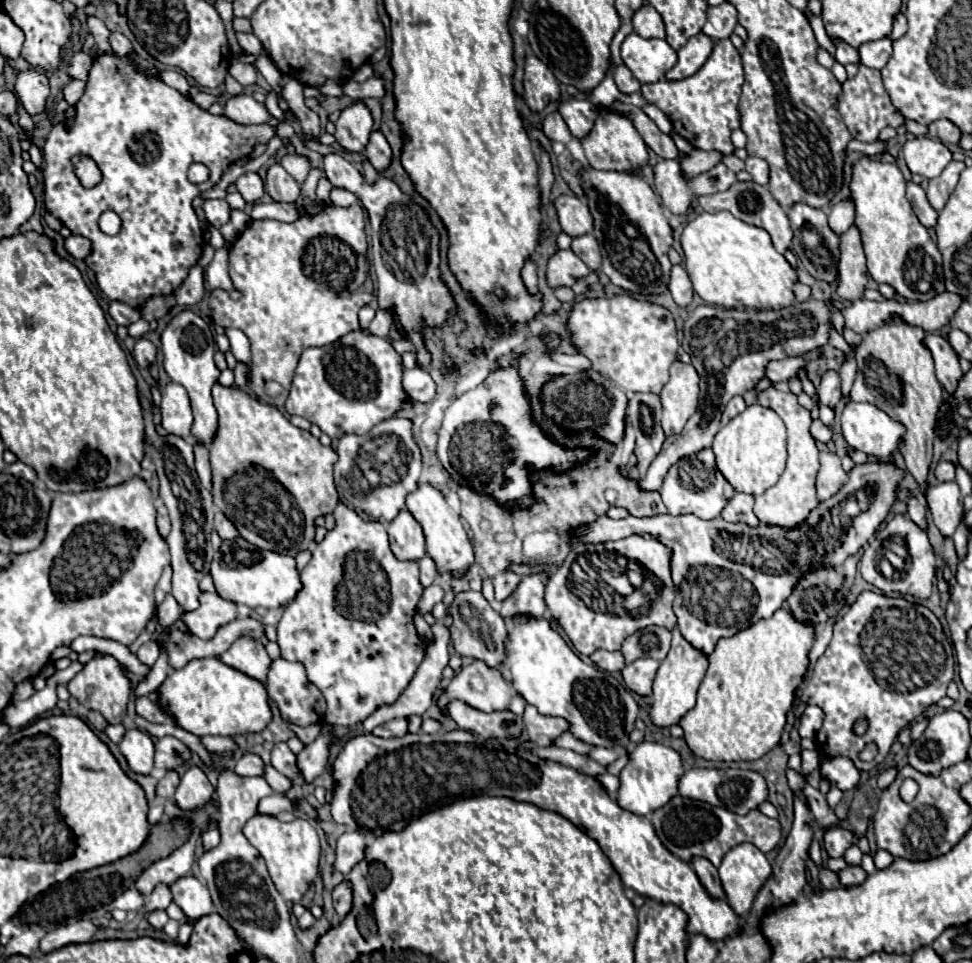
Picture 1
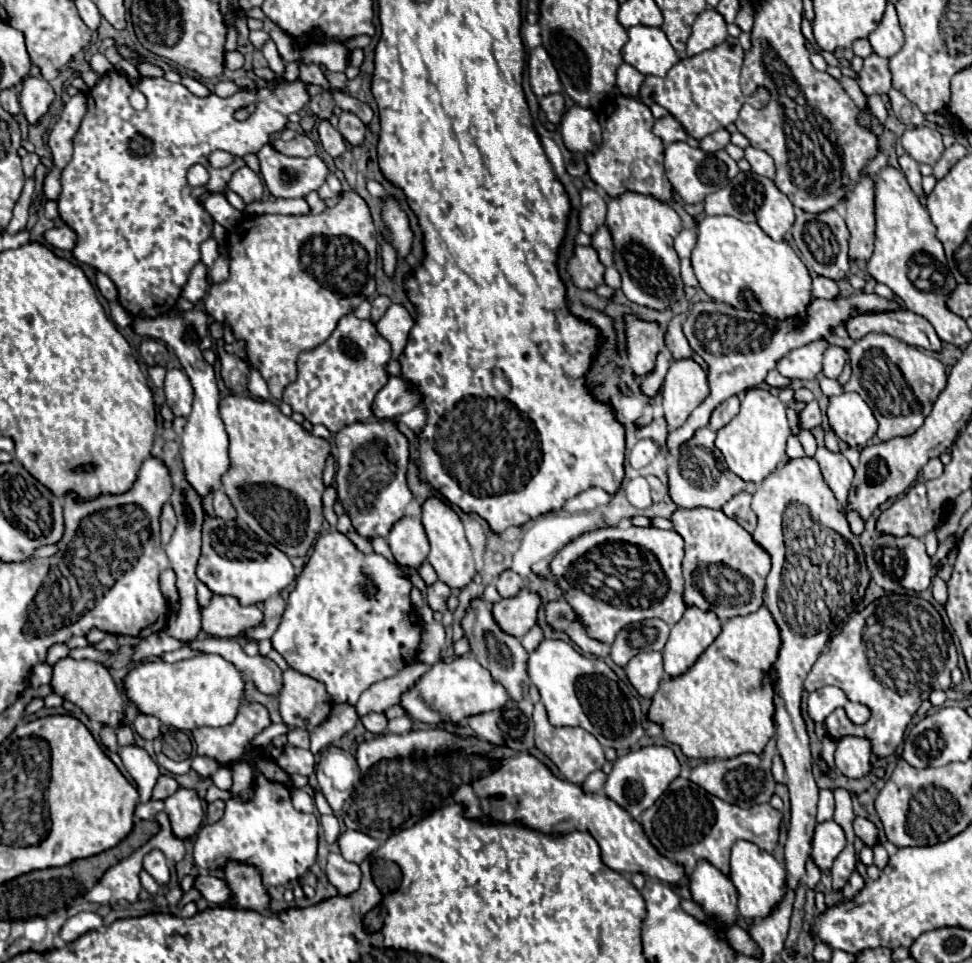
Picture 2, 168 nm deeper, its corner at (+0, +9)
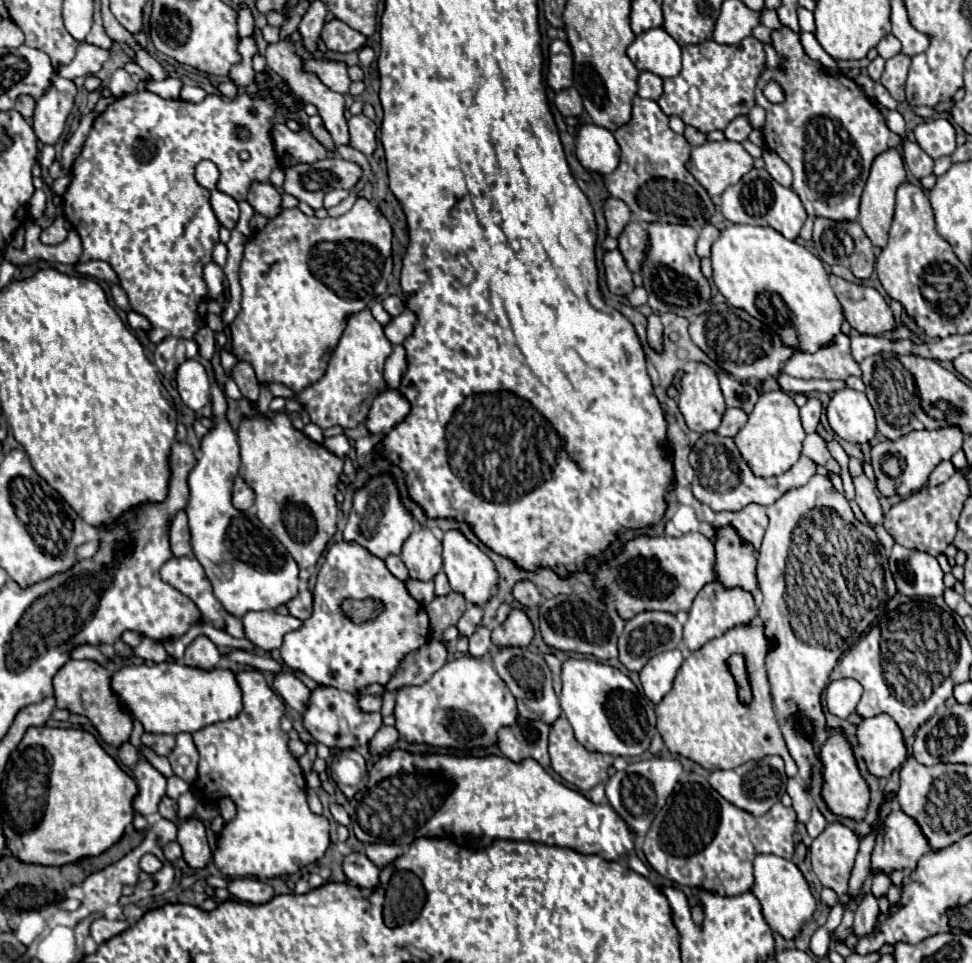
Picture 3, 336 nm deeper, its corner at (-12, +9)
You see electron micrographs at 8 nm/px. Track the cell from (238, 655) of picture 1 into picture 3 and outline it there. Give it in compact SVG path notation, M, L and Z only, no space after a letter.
M275 672L273 674L273 688L279 692L279 696L297 712L303 712L309 700L309 688L297 680L291 672Z

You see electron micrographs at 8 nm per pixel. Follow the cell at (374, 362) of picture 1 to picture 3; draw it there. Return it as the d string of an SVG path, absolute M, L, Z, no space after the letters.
M365 308L349 318L341 340L329 358L323 378L295 394L295 400L307 408L311 422L319 428L331 428L337 424L343 428L357 428L365 422L371 400L387 388L383 380L383 364L391 352L393 346L385 338L383 326L373 318L369 308Z

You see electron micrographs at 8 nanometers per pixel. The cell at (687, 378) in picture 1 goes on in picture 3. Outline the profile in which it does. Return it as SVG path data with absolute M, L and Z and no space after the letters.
M699 364L695 372L683 374L679 410L691 430L699 434L717 430L725 412L725 400L713 368Z

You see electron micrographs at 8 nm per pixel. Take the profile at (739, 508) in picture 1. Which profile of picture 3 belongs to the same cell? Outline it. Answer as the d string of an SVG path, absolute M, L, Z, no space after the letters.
M749 504L739 512L719 512L713 524L715 526L731 524L733 528L737 528L741 538L751 540L755 546L759 546L759 540L767 528L767 514L761 504Z

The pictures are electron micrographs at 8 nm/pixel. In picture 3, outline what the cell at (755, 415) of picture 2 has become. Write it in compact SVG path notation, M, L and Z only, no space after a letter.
M781 390L775 392L763 392L749 414L747 424L737 432L735 444L743 456L743 460L749 464L751 472L755 476L779 476L787 472L801 454L801 442L805 438L805 430L801 426L799 408L793 402L791 396L787 396Z

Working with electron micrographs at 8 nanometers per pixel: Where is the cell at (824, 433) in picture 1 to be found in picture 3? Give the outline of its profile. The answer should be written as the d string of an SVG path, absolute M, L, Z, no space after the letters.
M809 398L807 404L801 408L801 422L803 422L803 428L805 432L815 432L817 426L819 426L819 420L821 420L821 400L819 398Z

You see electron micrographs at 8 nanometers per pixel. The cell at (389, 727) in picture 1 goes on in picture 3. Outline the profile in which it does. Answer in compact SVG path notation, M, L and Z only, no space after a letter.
M317 686L315 690L311 690L307 708L303 712L303 726L313 736L313 740L335 750L343 750L343 748L357 748L367 744L383 726L383 720L379 712L363 714L357 708L357 698L353 694L331 686Z

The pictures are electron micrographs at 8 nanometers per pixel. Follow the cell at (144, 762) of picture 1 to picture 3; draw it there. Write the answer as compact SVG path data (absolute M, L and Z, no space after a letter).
M139 758L139 762L135 764L133 778L139 786L139 794L133 800L133 808L143 816L155 814L159 800L165 796L167 778L159 770L151 768L151 764L145 758Z

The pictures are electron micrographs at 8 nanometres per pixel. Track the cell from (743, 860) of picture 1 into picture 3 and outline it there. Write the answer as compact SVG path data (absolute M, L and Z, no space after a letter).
M775 854L755 856L753 868L755 868L755 884L753 884L751 892L761 902L765 922L771 926L771 930L779 932L783 938L795 938L799 934L799 928L815 912L815 898L803 878L803 874L791 860L779 858Z

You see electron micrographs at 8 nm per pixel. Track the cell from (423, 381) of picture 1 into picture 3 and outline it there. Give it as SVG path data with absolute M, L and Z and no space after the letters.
M387 388L373 400L365 426L373 434L387 432L395 424L399 424L399 420L405 420L409 410L411 410L411 404L407 404L407 400L403 400L403 394L399 390Z

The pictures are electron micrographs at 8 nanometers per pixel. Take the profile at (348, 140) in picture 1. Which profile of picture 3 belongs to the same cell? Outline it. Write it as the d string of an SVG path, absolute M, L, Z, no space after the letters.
M359 114L359 116L351 116L349 120L349 134L351 134L351 146L361 150L365 156L375 152L377 146L377 138L375 138L377 126L373 120L369 120L367 116Z

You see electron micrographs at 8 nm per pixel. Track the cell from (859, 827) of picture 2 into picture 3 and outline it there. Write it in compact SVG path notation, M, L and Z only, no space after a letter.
M895 806L885 818L883 828L879 826L877 830L871 866L887 874L897 868L915 868L925 852L929 852L929 844L917 822Z

